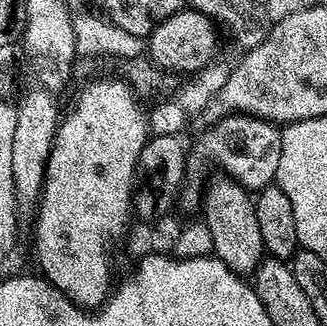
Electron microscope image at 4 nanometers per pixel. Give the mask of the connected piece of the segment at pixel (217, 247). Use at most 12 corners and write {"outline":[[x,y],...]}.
{"outline":[[219,176],[202,195],[214,257],[254,275],[265,251],[252,195]]}

